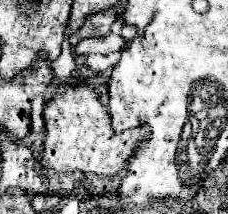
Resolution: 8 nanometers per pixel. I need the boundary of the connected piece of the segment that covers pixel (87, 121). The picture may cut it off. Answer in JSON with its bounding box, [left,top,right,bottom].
[43,84,150,176]

